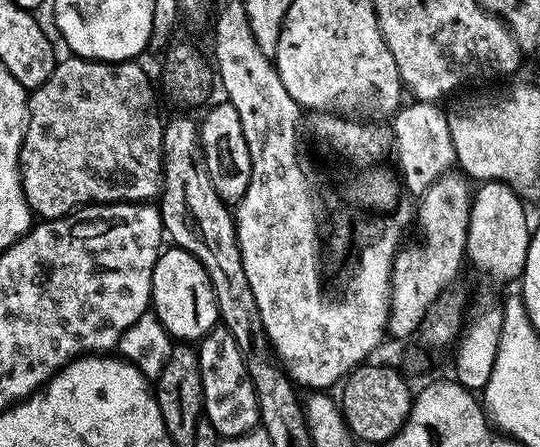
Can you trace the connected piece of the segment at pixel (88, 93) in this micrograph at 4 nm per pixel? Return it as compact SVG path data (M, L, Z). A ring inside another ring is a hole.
M68 55L68 58L57 60L54 71L50 75L50 79L46 79L46 83L42 83L42 87L31 90L28 98L28 125L24 128L24 142L20 148L20 178L22 179L22 187L24 188L24 194L28 200L28 205L33 211L33 214L37 218L45 221L52 221L56 217L66 217L68 214L74 212L74 210L86 205L113 205L119 201L139 201L141 203L152 203L160 196L160 190L164 188L164 127L166 124L165 118L160 118L160 109L156 106L156 93L152 90L152 81L148 78L148 73L142 66L136 65L135 60L130 61L88 61L84 57L77 57L75 55Z

